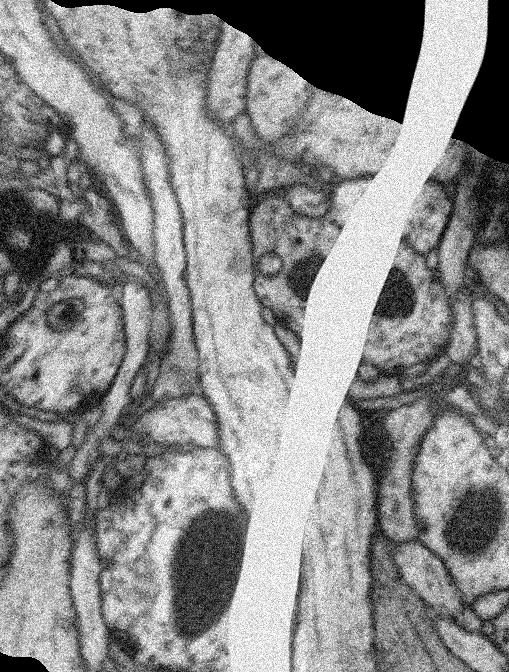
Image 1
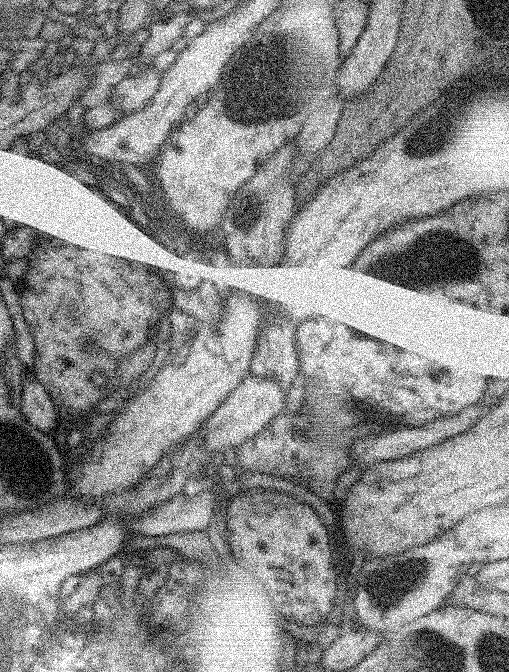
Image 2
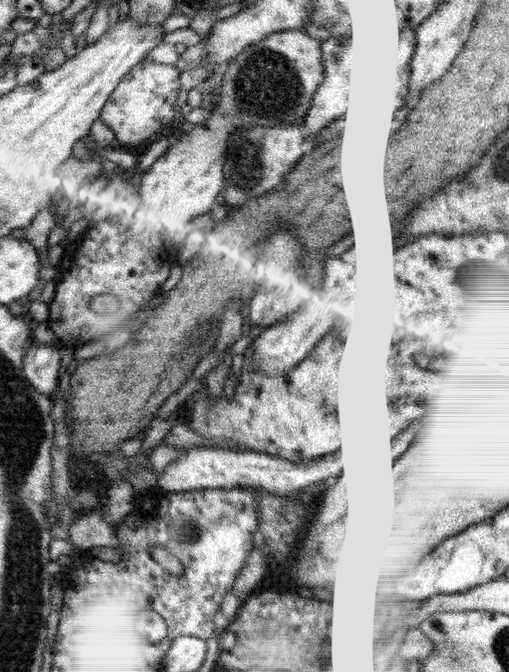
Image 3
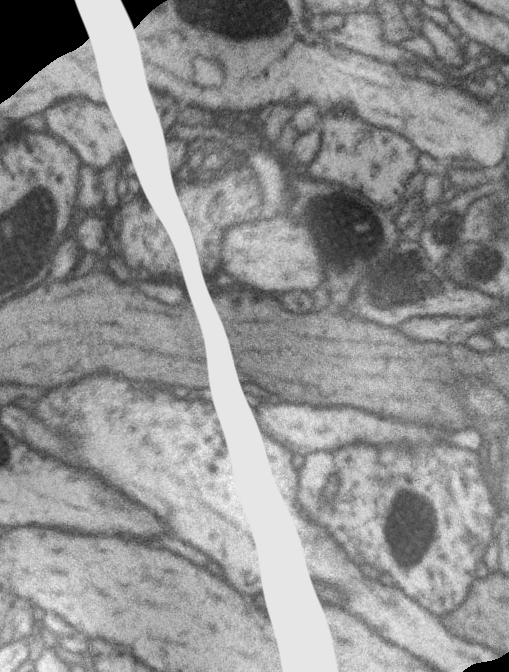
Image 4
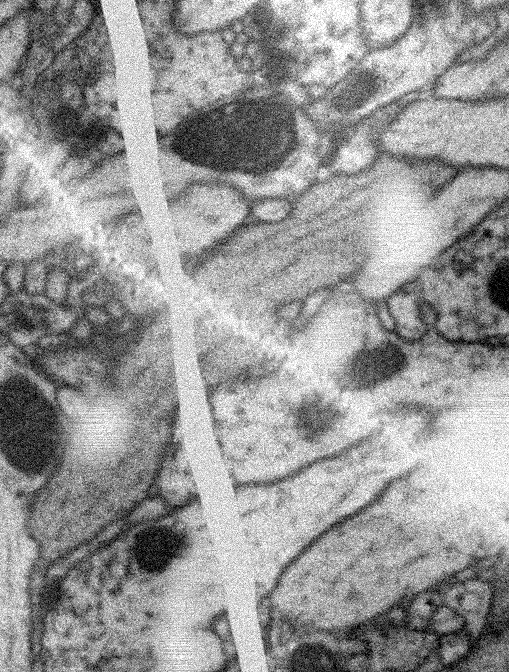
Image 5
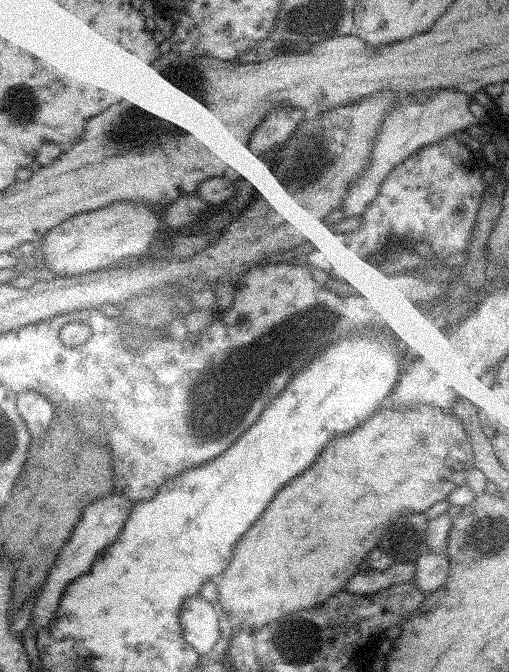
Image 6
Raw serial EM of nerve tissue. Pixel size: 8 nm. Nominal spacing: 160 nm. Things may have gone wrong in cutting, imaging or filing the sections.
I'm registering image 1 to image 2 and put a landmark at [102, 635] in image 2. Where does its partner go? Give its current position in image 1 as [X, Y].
[59, 142]

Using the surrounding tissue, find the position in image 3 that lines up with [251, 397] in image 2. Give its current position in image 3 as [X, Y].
[266, 360]

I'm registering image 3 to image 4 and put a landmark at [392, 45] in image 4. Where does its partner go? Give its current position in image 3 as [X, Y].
[60, 38]

